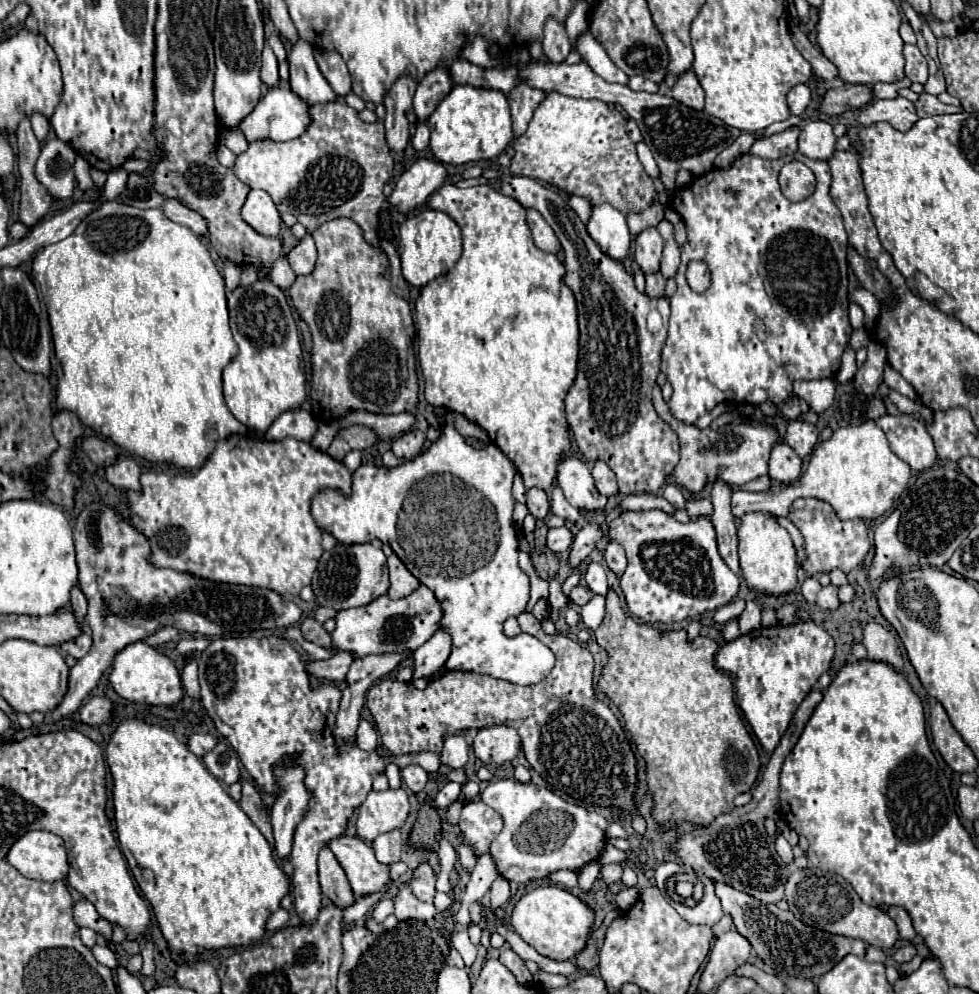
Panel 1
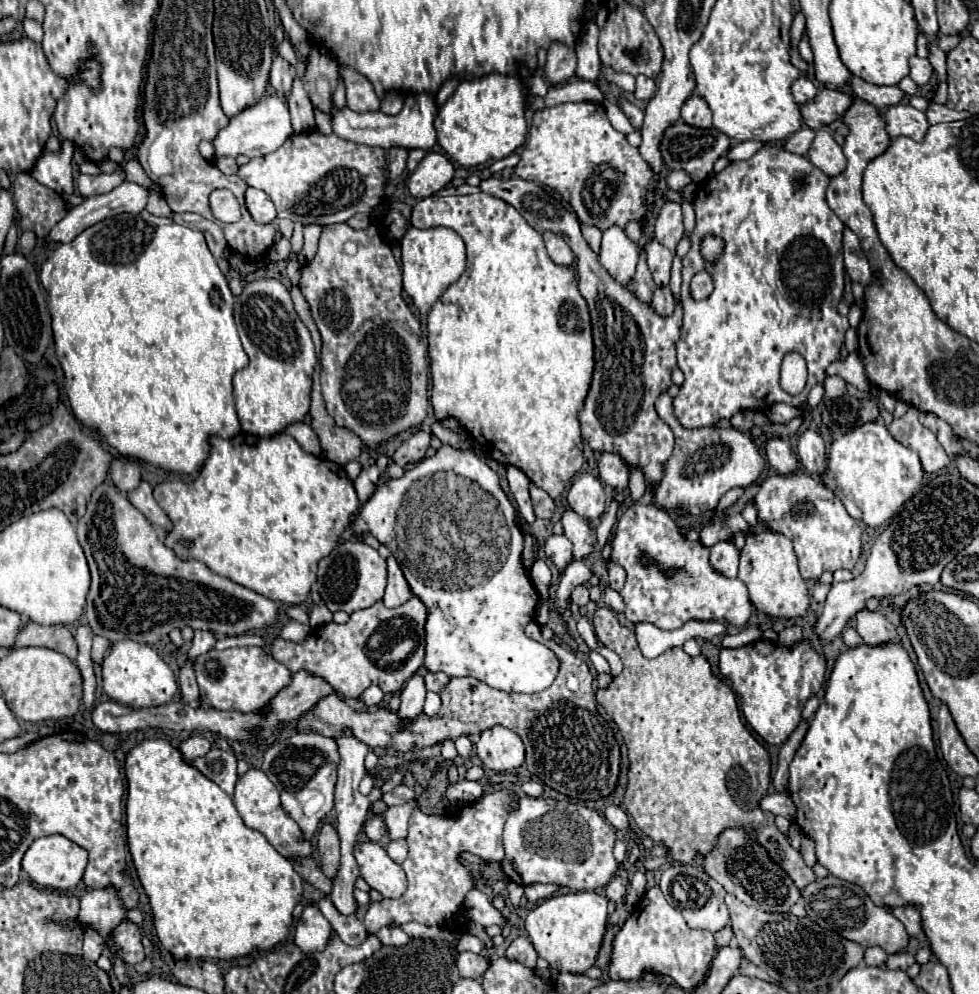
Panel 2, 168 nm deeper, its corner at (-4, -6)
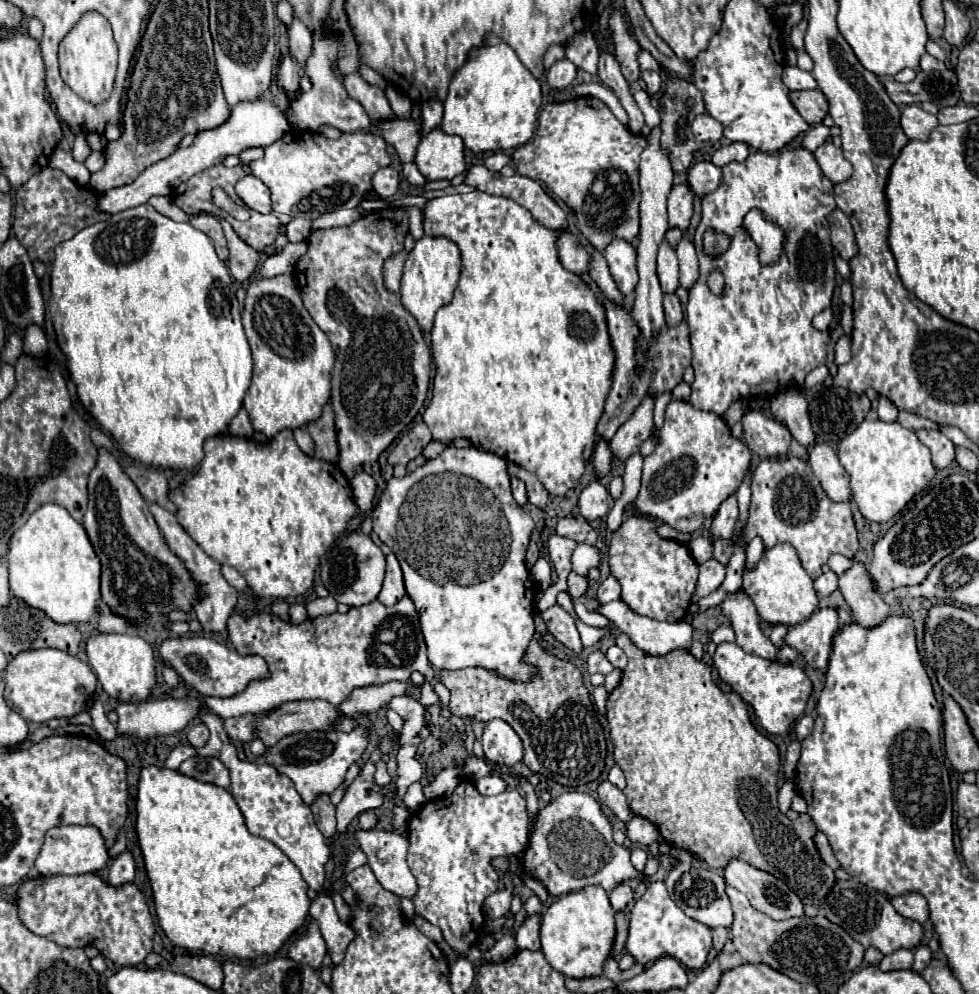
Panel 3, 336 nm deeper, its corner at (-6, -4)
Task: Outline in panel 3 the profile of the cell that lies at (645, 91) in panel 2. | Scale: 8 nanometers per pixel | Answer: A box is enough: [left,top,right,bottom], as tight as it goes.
[642,70,662,96]

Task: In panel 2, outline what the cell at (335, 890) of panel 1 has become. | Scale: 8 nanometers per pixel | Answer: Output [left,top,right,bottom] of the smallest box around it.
[318,824,340,880]

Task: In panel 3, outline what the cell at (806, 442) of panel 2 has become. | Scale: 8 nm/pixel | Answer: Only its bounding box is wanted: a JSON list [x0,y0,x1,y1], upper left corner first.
[808,444,852,502]

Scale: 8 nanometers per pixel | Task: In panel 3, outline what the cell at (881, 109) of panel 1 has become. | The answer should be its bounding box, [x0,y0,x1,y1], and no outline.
[900,106,938,140]

